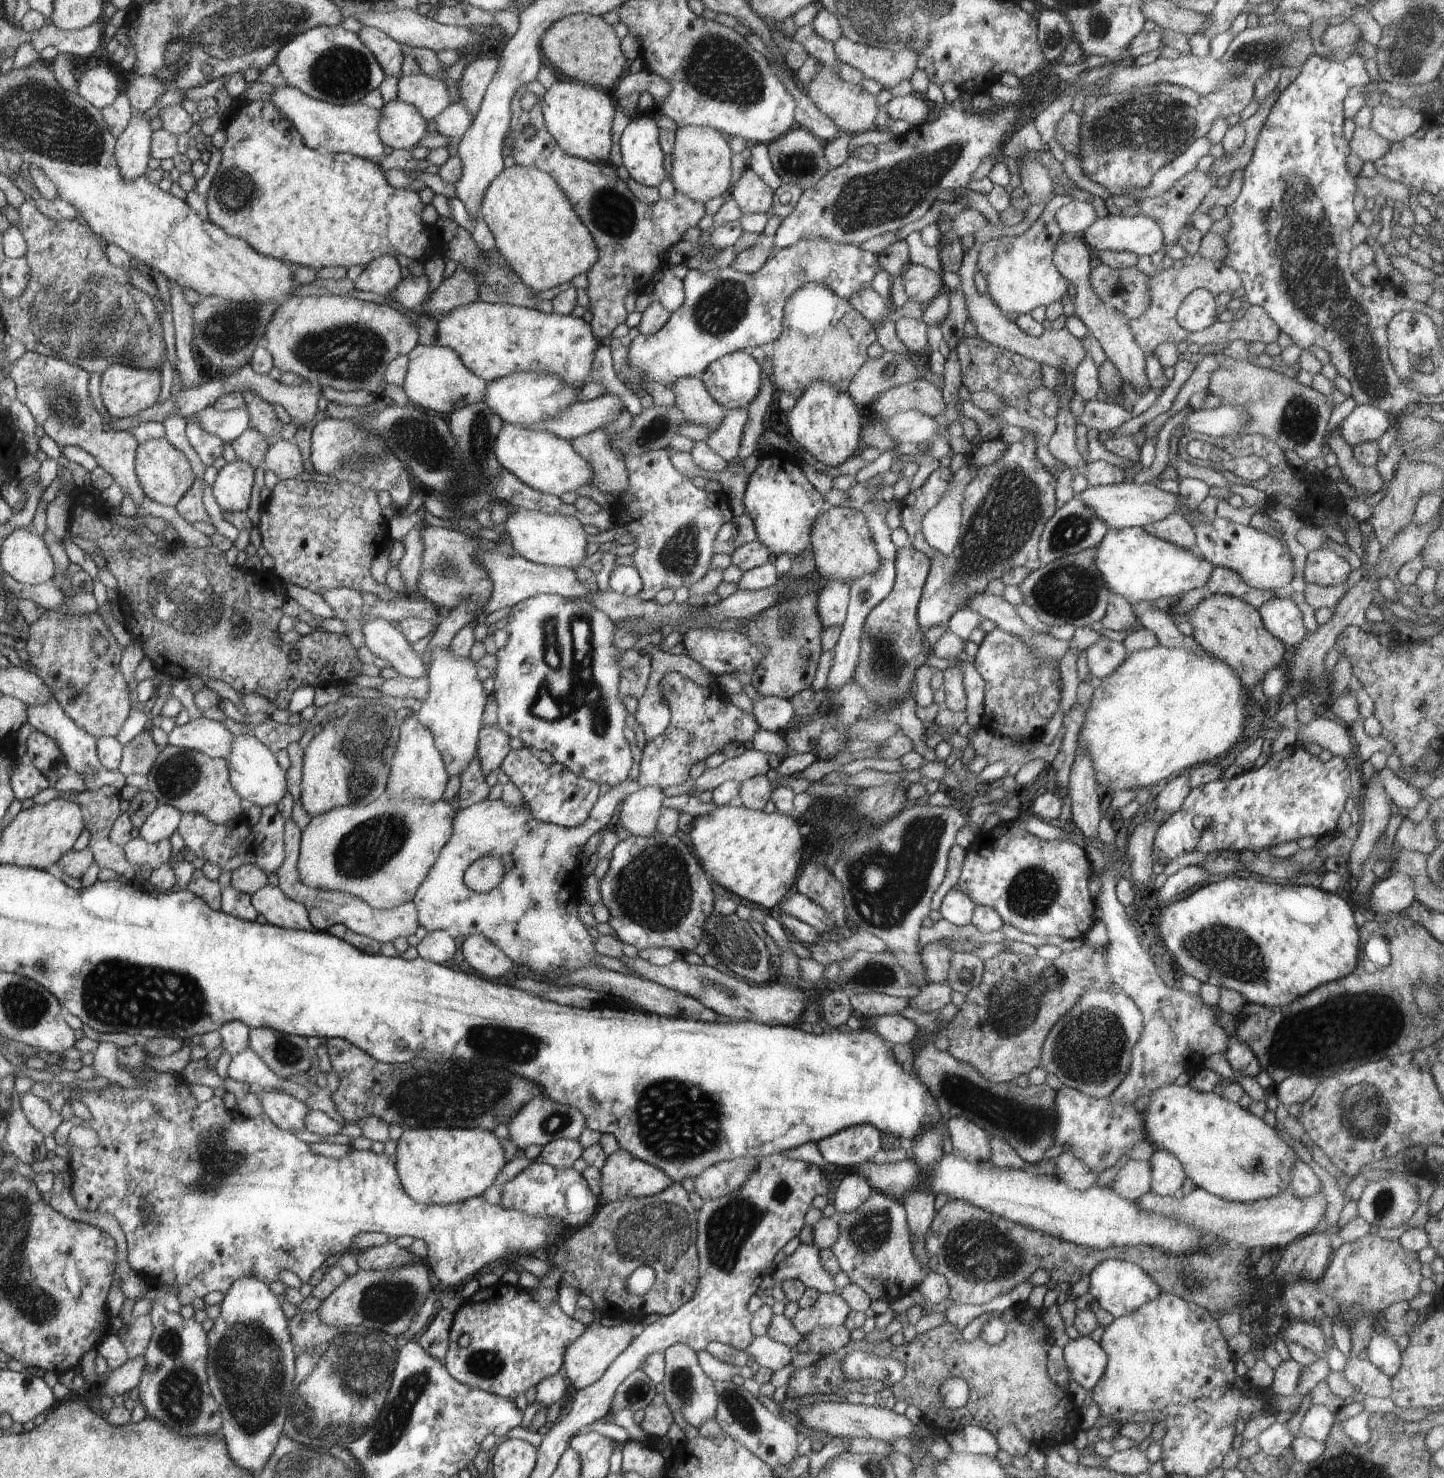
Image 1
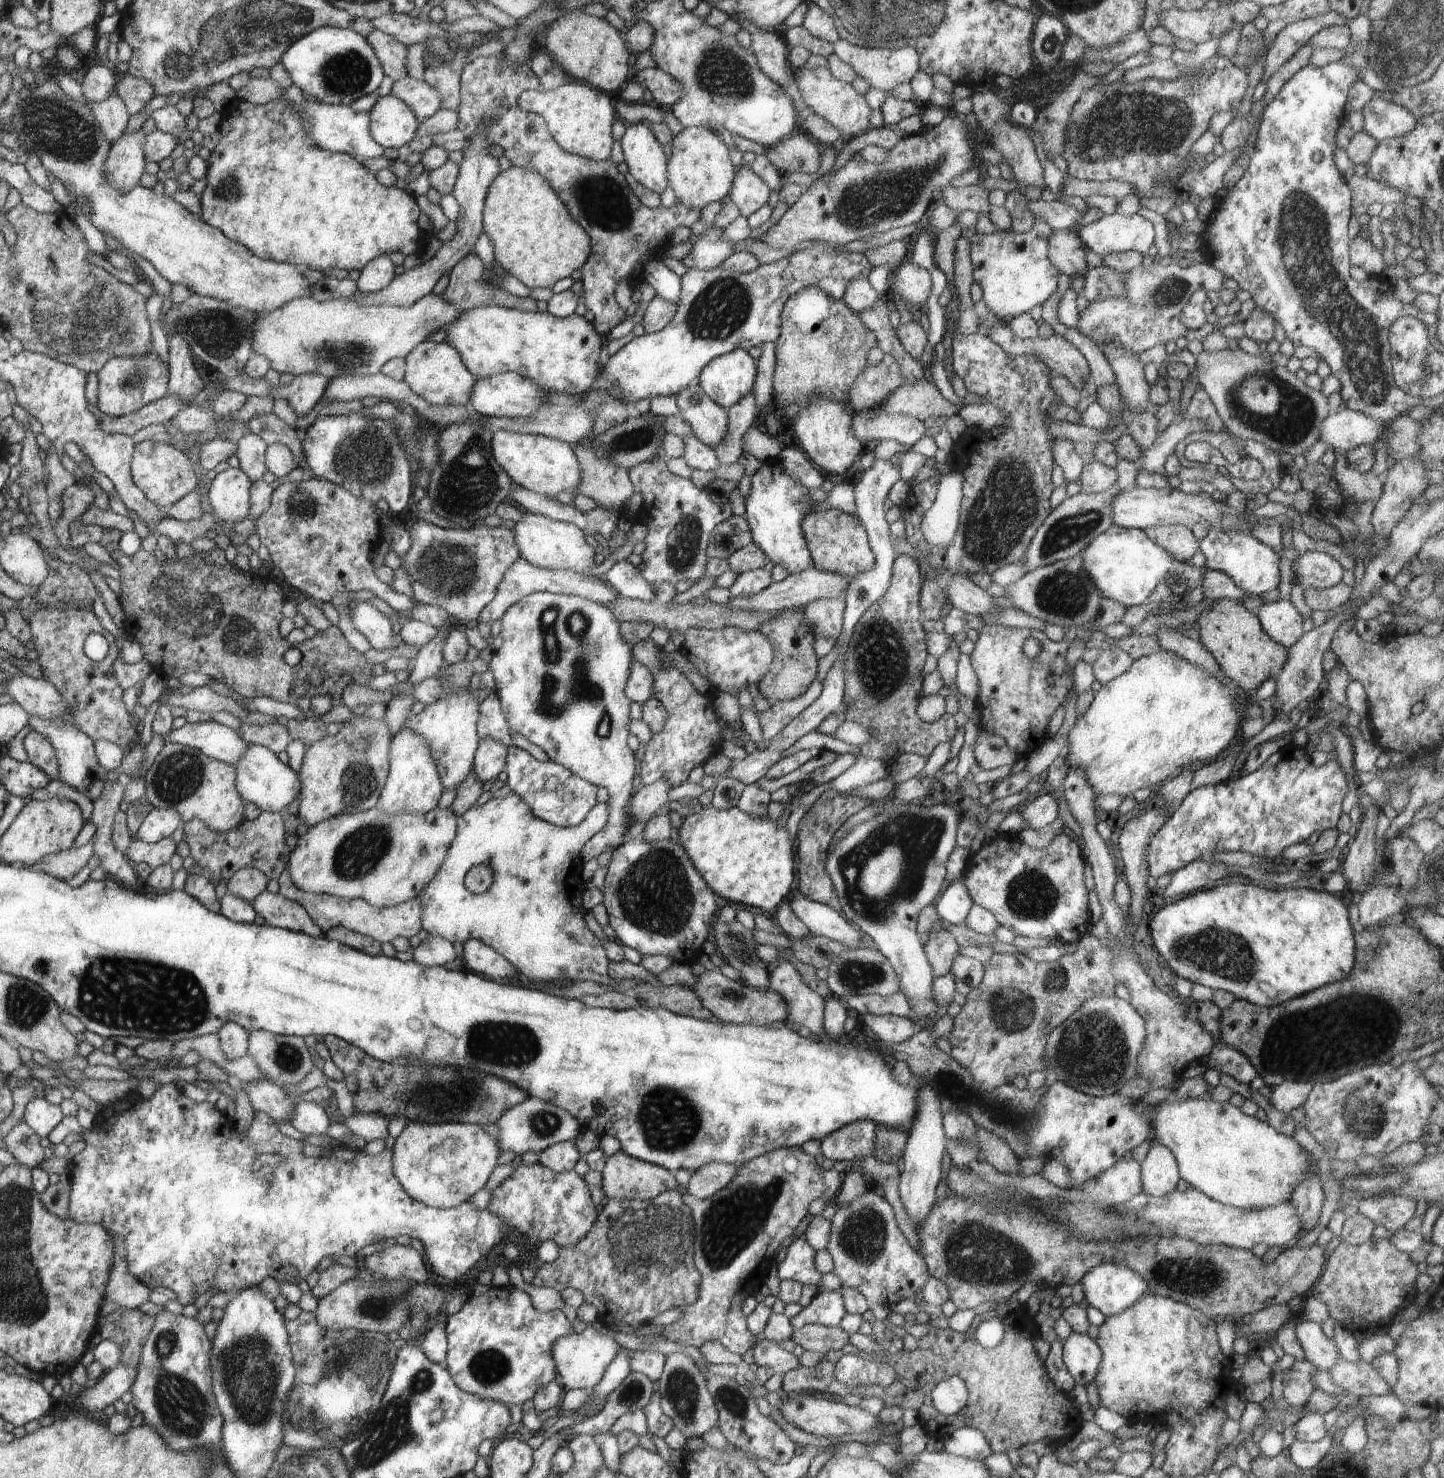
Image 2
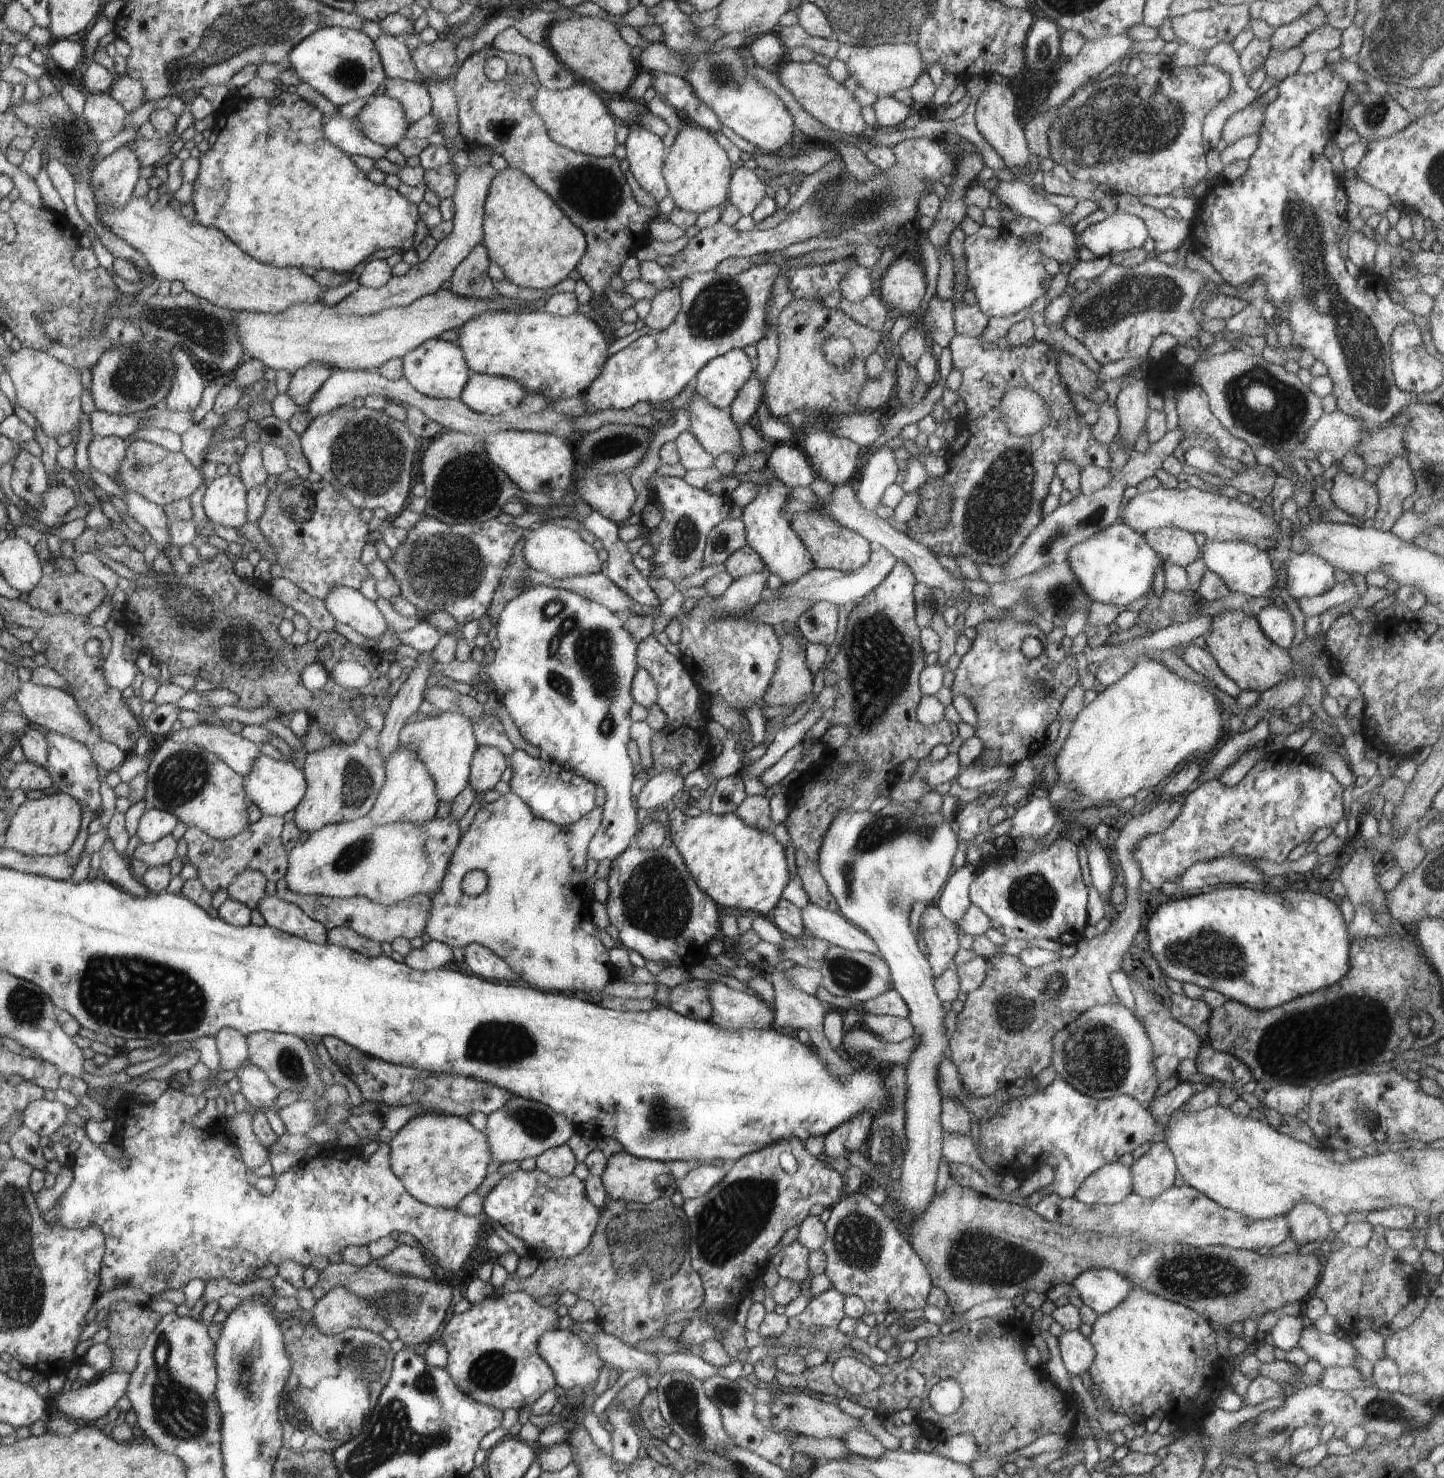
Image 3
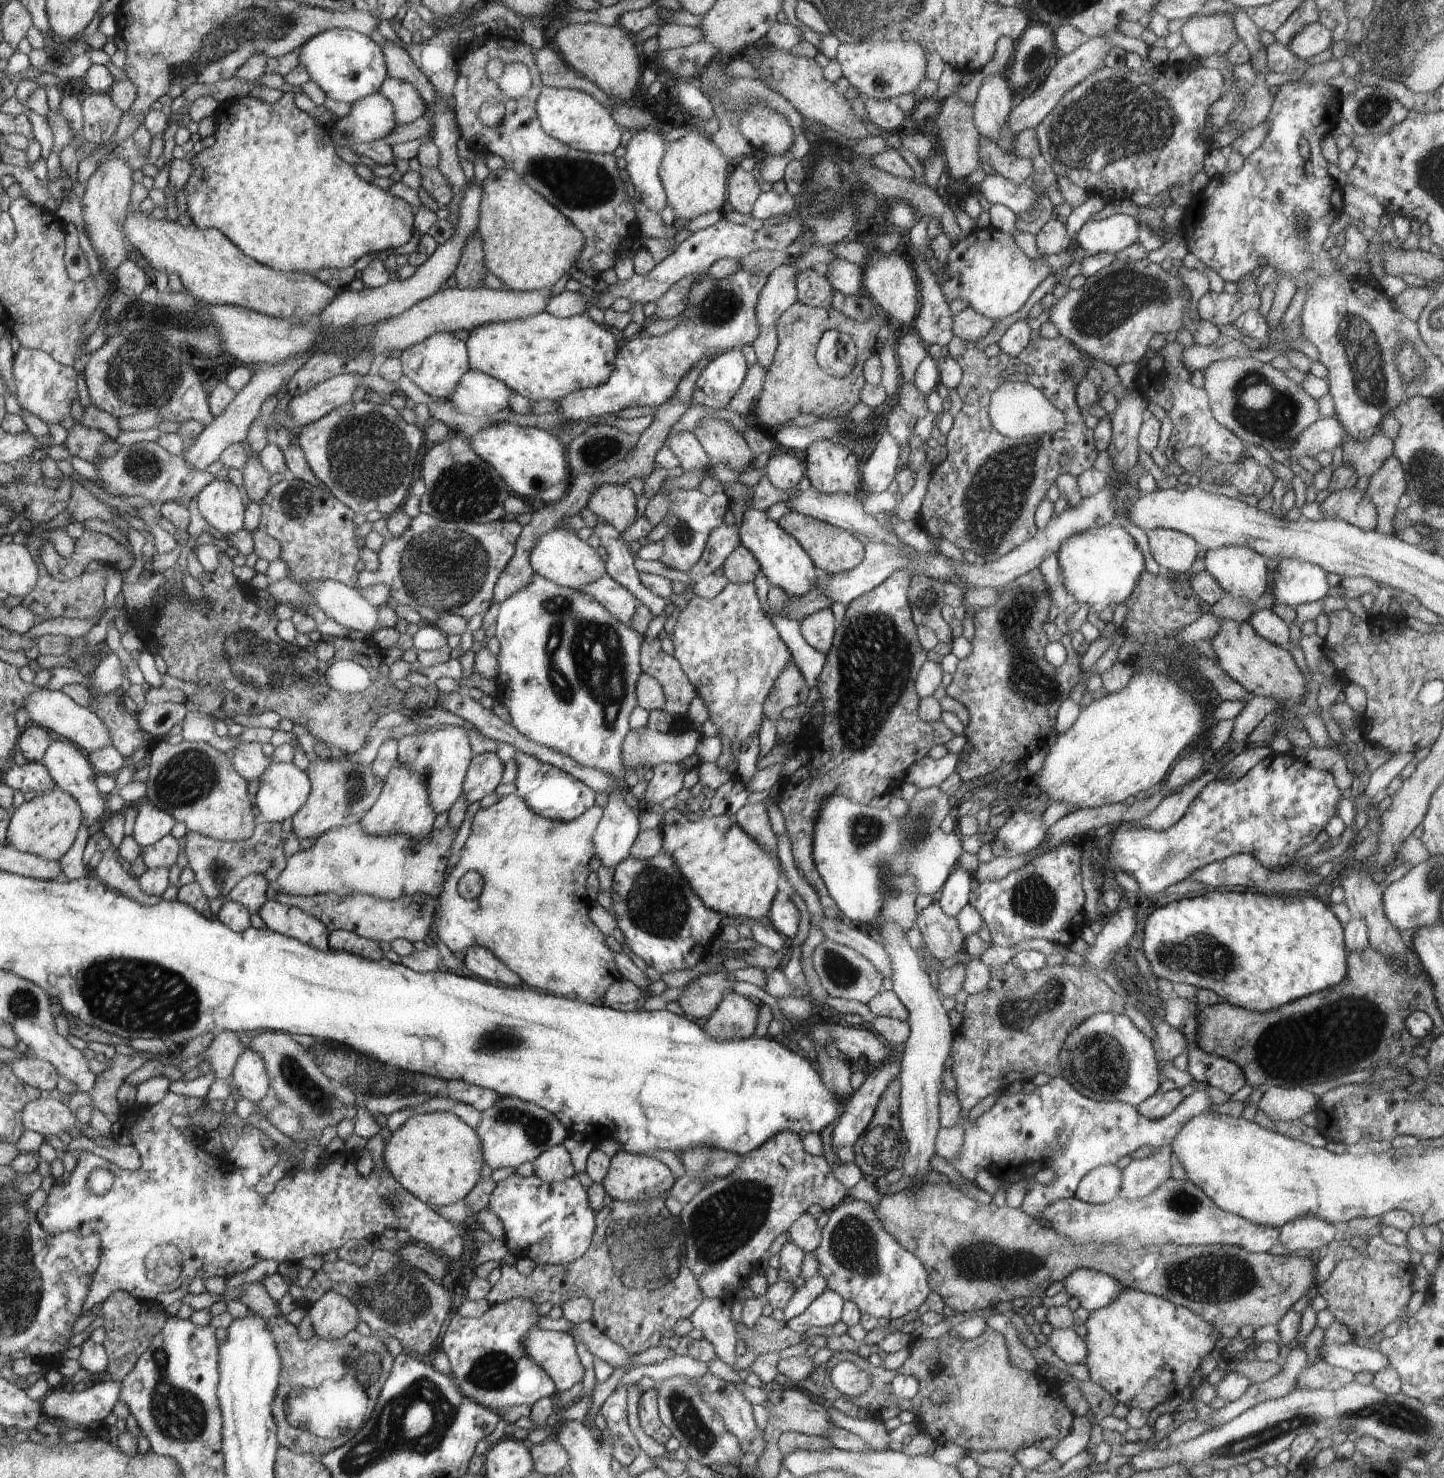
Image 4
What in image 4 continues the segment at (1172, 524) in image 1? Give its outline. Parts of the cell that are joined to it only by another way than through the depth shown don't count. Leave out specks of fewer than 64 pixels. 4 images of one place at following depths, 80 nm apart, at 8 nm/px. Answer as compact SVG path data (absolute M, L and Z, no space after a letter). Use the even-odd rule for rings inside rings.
M1153 529L1147 535L1150 553L1163 572L1185 574L1201 552L1196 540L1182 532Z

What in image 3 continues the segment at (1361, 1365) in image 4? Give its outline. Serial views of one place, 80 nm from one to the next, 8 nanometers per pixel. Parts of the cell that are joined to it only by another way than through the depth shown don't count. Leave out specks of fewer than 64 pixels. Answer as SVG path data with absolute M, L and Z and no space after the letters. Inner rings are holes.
M1314 1324L1310 1327L1302 1328L1299 1346L1306 1352L1306 1359L1315 1360L1323 1368L1342 1366L1354 1367L1354 1364L1356 1364L1356 1356L1359 1355L1353 1348L1353 1345L1346 1339L1337 1338L1334 1333L1327 1334L1316 1328Z

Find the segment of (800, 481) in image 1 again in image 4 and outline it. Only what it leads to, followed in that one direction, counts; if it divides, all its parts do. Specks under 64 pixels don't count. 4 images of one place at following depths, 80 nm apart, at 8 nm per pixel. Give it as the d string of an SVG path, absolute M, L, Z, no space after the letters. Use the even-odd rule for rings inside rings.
M753 505L744 511L742 526L740 526L740 543L748 547L756 556L771 587L778 586L790 597L802 597L809 593L814 582L817 582L819 571L809 552L780 523L770 520L767 512L768 510L759 510Z

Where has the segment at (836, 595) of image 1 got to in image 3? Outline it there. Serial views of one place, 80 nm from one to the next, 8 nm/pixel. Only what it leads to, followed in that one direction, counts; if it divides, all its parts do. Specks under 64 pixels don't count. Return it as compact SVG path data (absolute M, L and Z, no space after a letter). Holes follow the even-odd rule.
M827 601L810 606L796 622L800 635L807 642L832 646L836 640L840 607Z

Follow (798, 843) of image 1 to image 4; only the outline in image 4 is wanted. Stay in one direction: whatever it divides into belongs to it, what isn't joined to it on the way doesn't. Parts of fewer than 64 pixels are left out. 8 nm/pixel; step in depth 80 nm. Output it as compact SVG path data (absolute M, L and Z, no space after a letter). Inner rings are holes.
M671 809L663 816L662 840L664 852L669 851L677 860L682 874L689 880L690 886L701 896L702 902L723 916L732 918L750 918L760 920L772 909L774 898L778 894L778 880L784 870L778 866L778 860L772 858L776 854L770 854L757 839L754 839L744 827L737 821L733 821L730 815L709 815L692 817L685 810Z

